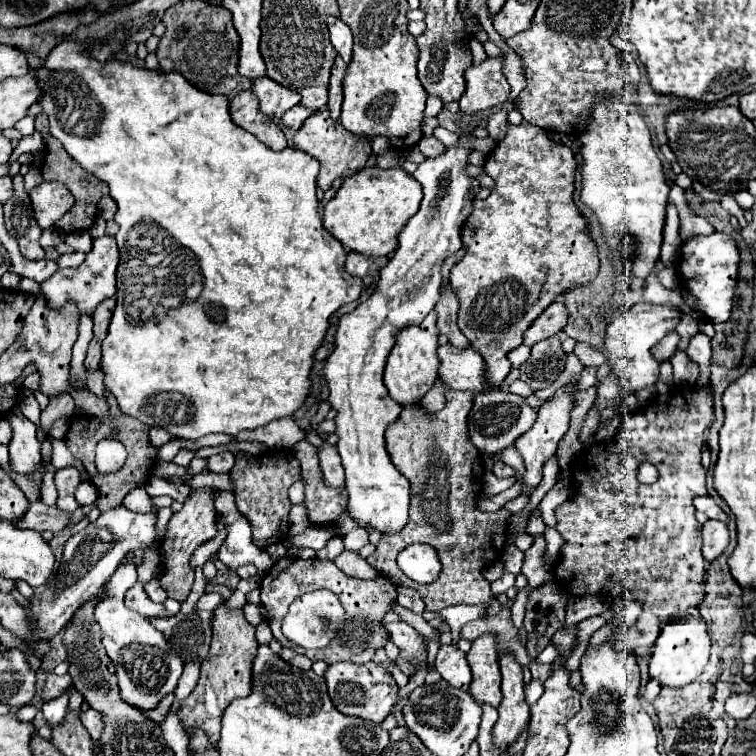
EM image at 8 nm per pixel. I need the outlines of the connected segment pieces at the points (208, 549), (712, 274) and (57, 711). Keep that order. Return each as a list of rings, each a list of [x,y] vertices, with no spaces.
[[[218,531],[214,539],[210,539],[208,543],[202,543],[202,547],[198,547],[198,549],[192,553],[192,557],[190,557],[190,567],[192,567],[192,569],[202,567],[202,565],[210,559],[210,555],[218,551],[218,547],[222,545],[224,539],[226,539],[226,531]]]
[[[712,233],[712,235],[697,235],[682,245],[680,255],[680,275],[682,287],[696,299],[698,311],[712,323],[724,323],[730,317],[732,309],[732,295],[738,277],[738,263],[740,255],[736,243],[726,233]]]
[[[62,693],[62,695],[56,697],[56,699],[44,701],[42,713],[44,713],[44,717],[46,717],[46,721],[48,721],[50,725],[62,723],[62,719],[64,719],[64,715],[66,715],[66,711],[68,711],[68,701],[70,701],[68,693]]]

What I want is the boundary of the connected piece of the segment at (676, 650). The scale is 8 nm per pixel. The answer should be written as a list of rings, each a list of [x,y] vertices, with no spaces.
[[[688,619],[680,623],[668,623],[654,643],[648,671],[652,679],[660,681],[660,685],[676,689],[696,681],[702,675],[708,663],[708,657],[710,657],[710,637],[708,637],[704,621]]]

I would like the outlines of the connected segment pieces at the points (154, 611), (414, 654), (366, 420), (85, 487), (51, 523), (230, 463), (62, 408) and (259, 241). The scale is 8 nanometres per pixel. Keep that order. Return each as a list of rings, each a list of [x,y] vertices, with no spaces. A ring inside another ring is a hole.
[[[137,581],[125,595],[125,603],[129,609],[140,613],[145,617],[167,617],[167,610],[163,604],[157,604],[150,600],[144,591],[144,585]]]
[[[404,621],[386,623],[386,631],[388,631],[388,635],[392,637],[392,641],[402,651],[402,655],[396,659],[398,667],[408,677],[412,677],[416,665],[418,663],[426,663],[426,649],[422,647],[422,639],[424,637],[416,629],[412,629],[408,623],[404,623]]]
[[[462,133],[458,147],[448,147],[444,155],[426,159],[412,173],[424,187],[422,205],[398,235],[398,249],[388,265],[380,269],[380,281],[370,299],[340,317],[334,351],[324,365],[324,379],[330,389],[328,401],[336,411],[336,449],[346,471],[350,515],[360,527],[372,525],[380,533],[402,529],[410,505],[410,481],[392,465],[384,441],[386,427],[398,421],[402,407],[390,399],[382,373],[396,335],[412,323],[422,323],[438,303],[442,263],[462,247],[460,227],[472,213],[472,199],[480,189],[480,183],[464,173],[468,153],[474,149],[466,141],[468,133]]]
[[[84,481],[84,483],[80,483],[80,487],[76,489],[76,501],[78,501],[82,507],[92,505],[96,497],[98,497],[98,489],[96,489],[96,485],[94,485],[92,481]]]
[[[42,501],[30,503],[24,517],[14,521],[16,529],[34,529],[34,531],[60,531],[70,523],[70,515],[64,511],[58,511],[58,507],[48,507]]]
[[[226,451],[226,453],[212,455],[208,459],[208,469],[216,471],[216,473],[230,473],[230,469],[234,467],[234,463],[236,463],[236,457],[230,451]]]
[[[64,393],[62,397],[56,397],[54,401],[48,403],[48,407],[40,413],[40,427],[42,431],[48,435],[50,427],[54,421],[58,421],[60,417],[70,417],[74,411],[74,399],[70,393]]]
[[[62,41],[52,49],[44,65],[38,69],[30,69],[30,73],[38,81],[38,89],[40,89],[38,103],[42,105],[44,113],[50,119],[50,133],[64,145],[70,157],[82,165],[82,169],[86,169],[88,173],[92,173],[94,177],[98,177],[110,187],[110,197],[118,205],[116,223],[120,225],[120,231],[116,233],[116,241],[118,241],[120,255],[126,255],[126,257],[118,265],[118,277],[116,277],[118,303],[110,321],[108,335],[104,339],[100,371],[104,373],[104,387],[116,397],[120,411],[124,415],[136,417],[148,427],[162,427],[174,437],[182,437],[182,439],[200,439],[208,433],[228,433],[234,437],[244,427],[256,429],[260,425],[268,425],[274,419],[290,417],[308,395],[308,389],[310,389],[308,375],[312,369],[312,355],[316,347],[322,343],[322,337],[328,329],[330,315],[342,305],[356,301],[362,293],[362,281],[358,281],[358,277],[348,275],[344,269],[344,259],[346,259],[344,245],[340,245],[340,241],[332,237],[322,225],[320,203],[316,199],[316,175],[318,175],[320,163],[300,149],[292,149],[292,147],[286,147],[282,151],[266,149],[266,145],[250,137],[250,133],[234,125],[228,109],[230,101],[226,97],[198,91],[194,85],[184,81],[180,73],[174,73],[174,71],[162,73],[160,69],[152,71],[146,67],[132,65],[128,61],[120,61],[116,55],[114,57],[110,55],[110,61],[100,63],[98,59],[90,57],[90,47],[86,47],[86,41],[84,43]],[[144,251],[164,251],[164,261],[158,267],[148,267],[144,263]],[[156,305],[166,309],[160,309],[160,313],[154,313]]]

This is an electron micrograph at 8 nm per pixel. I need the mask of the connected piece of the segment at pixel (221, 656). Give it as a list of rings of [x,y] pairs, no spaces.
[[[222,601],[214,609],[214,621],[212,621],[212,645],[206,661],[202,661],[200,681],[194,687],[194,691],[188,695],[188,699],[182,701],[182,707],[178,711],[178,717],[184,723],[184,729],[198,727],[204,729],[216,747],[218,733],[220,733],[220,717],[226,709],[226,705],[236,697],[246,697],[250,693],[250,673],[252,673],[252,661],[256,657],[258,641],[254,637],[254,627],[246,621],[242,609],[228,609],[226,601]]]

